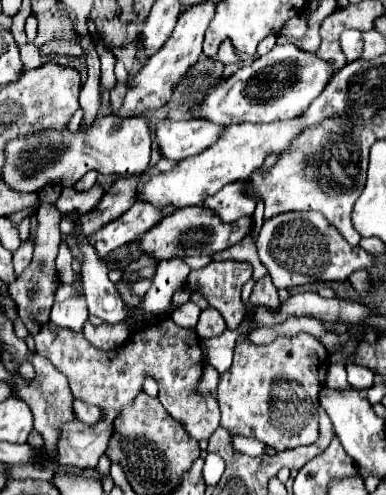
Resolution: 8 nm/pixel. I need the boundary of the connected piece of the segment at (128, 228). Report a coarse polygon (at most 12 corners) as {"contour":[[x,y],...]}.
{"contour":[[136,202],[90,236],[102,258],[152,230],[174,208]]}

